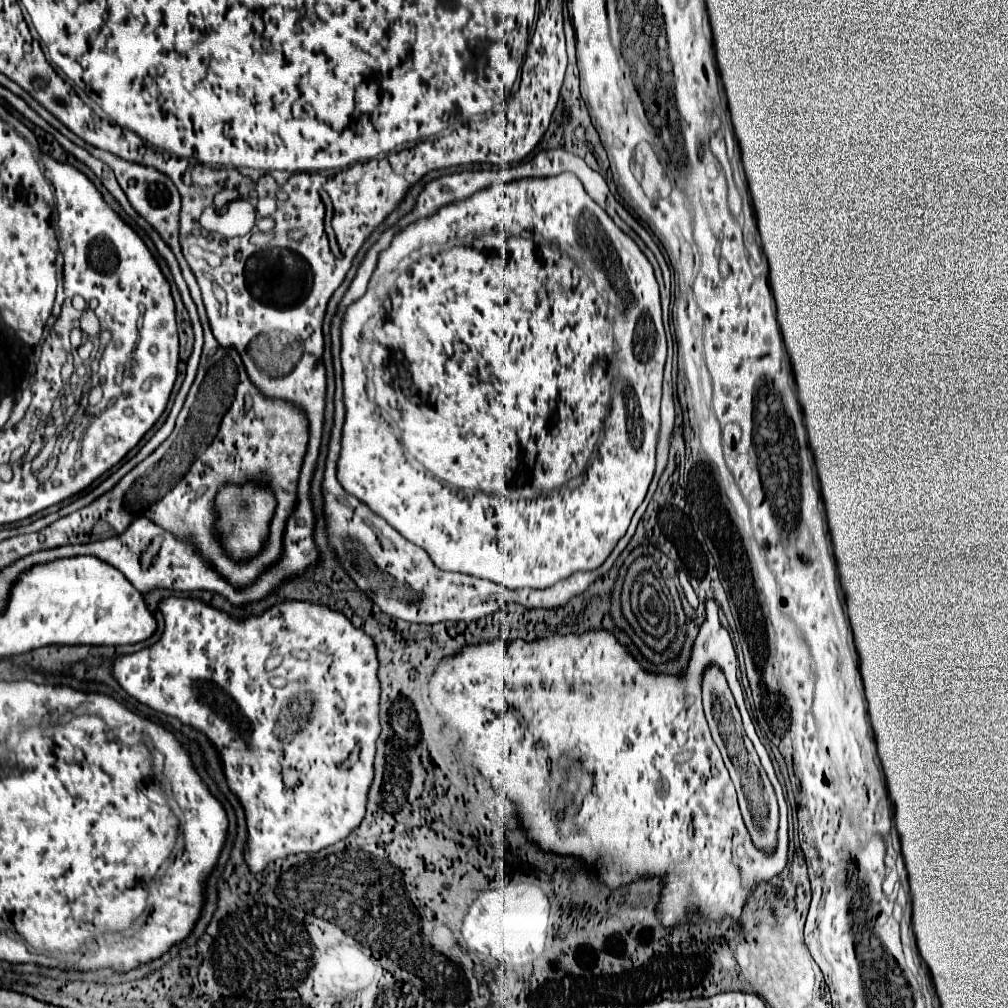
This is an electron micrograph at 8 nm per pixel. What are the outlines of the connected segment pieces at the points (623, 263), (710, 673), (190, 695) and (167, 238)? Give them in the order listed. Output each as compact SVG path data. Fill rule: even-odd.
M561 173L561 175L555 175L555 177L541 177L541 179L535 179L535 177L527 177L527 179L523 179L523 181L511 181L511 183L499 183L499 185L491 185L491 189L483 189L483 191L479 191L479 193L473 193L473 195L471 195L471 197L467 197L467 201L455 201L455 203L451 203L451 205L445 205L445 207L441 207L441 209L437 209L437 211L435 211L435 215L431 215L431 217L427 217L427 219L423 219L423 221L419 221L419 223L415 223L415 225L409 225L409 227L405 227L405 229L403 229L403 230L401 230L401 231L400 231L400 232L398 232L398 233L397 233L397 234L396 234L396 235L395 235L395 237L394 237L394 239L393 239L393 240L392 240L392 242L391 242L391 244L390 244L390 245L389 245L389 248L387 248L387 249L386 249L386 250L384 250L384 251L383 251L383 252L381 252L381 253L379 253L379 256L380 256L380 257L379 257L379 259L378 259L378 263L377 263L377 267L376 267L376 269L375 269L375 271L373 271L373 275L371 275L371 279L370 279L370 281L369 281L369 284L368 284L368 287L367 287L367 293L365 293L365 295L363 295L363 296L362 296L362 297L361 297L361 298L360 298L360 299L359 299L359 300L357 300L357 301L356 301L356 302L354 302L354 303L353 303L353 305L351 305L351 307L348 307L348 308L347 308L347 310L346 310L346 312L345 312L345 315L344 315L344 317L343 317L343 320L342 320L342 323L341 323L341 344L342 344L342 346L341 346L341 353L340 353L340 357L341 357L341 363L342 363L342 369L343 369L343 373L342 373L342 381L343 381L343 389L344 389L344 393L343 393L343 403L345 403L345 425L343 425L343 437L341 437L341 455L339 455L339 461L337 461L337 481L339 481L339 483L341 483L341 485L343 485L343 489L345 489L345 491L347 491L347 493L351 493L351 495L353 495L353 497L355 497L355 499L359 499L359 501L363 501L363 505L367 505L367 507L369 507L369 509L371 509L371 511L375 511L375 515L379 515L379 517L383 517L383 519L385 519L385 521L387 521L387 523L389 523L389 525L393 525L393 529L397 529L397 531L399 531L399 533L401 533L401 535L403 535L403 537L407 537L407 539L409 539L409 541L411 541L411 543L415 543L415 545L419 545L419 547L423 547L423 549L425 549L425 551L427 551L427 553L429 553L429 557L431 557L431 561L435 561L435 565L437 565L437 567L439 567L439 569L443 569L443 571L459 571L459 573L467 573L467 575L473 575L473 577L479 577L479 579L491 579L491 581L495 581L495 583L499 583L499 585L505 585L505 587L507 587L507 589L523 589L523 587L531 587L531 589L547 589L547 587L551 587L551 585L555 585L555 583L557 583L557 581L563 581L563 579L567 579L567 577L571 577L571 575L573 575L573 573L577 573L577 571L595 571L595 569L597 569L597 567L601 567L601 565L603 565L603 563L605 563L605 559L607 559L607 557L609 557L609 555L611 555L611 551L613 551L613 549L615 549L615 545L617 545L617 541L619 541L619 539L621 539L621 537L623 537L623 535L625 535L625 533L627 533L627 527L629 527L629 523L631 523L631 517L633 517L633 513L635 513L635 511L637 511L637 507L639 507L639 505L641 505L641 503L643 503L643 499L645 499L645 495L647 495L647 489L649 489L649 485L651 485L651 479L653 479L653 475L655 475L655 455L657 455L657 439L659 439L659 427L661 427L661 417L659 417L659 407L661 407L661 385L663 385L663 369L665 369L665 359L667 359L667 343L665 343L665 329L663 329L663 321L661 321L661 295L659 295L659 285L657 285L657 281L655 281L655 273L653 273L653 267L651 267L651 263L649 263L649 261L647 261L647 257L645 257L645 255L644 255L644 254L643 254L643 251L641 251L641 250L640 250L640 248L639 248L639 247L638 247L638 245L637 245L637 244L636 244L636 243L635 243L635 242L634 242L634 241L633 241L633 240L632 240L632 239L631 239L631 238L630 238L630 237L629 237L629 236L628 236L628 235L625 235L625 233L623 233L623 231L621 231L621 229L619 229L619 227L617 227L617 225L615 225L615 223L613 223L613 219L611 219L611 217L609 217L609 215L607 215L607 211L605 211L605 209L601 209L601 207L599 207L599 205L595 205L595 201L591 201L591 197L589 197L589 193L587 193L587 191L585 191L585 189L583 189L583 183L581 183L581 181L579 181L579 177L573 177L573 173ZM523 229L527 229L527 231L535 231L535 233L543 233L543 239L545 239L545 241L543 241L543 239L539 239L539 241L535 241L535 239L525 239L525 237L521 237L521 235L517 235L517 233L521 233L521 231L523 231ZM559 245L567 245L567 247L575 247L575 253L577 253L577 255L575 255L575 257L579 257L579 259L583 259L583 265L585 265L585 263L589 263L589 261L591 261L591 257L593 257L593 279L595 279L595 283L593 283L593 279L591 279L591 277L589 277L589 275L587 275L587 273L585 273L585 271L583 271L583 269L581 269L581 267L579 267L579 265L577 265L577 263L575 263L575 259L573 259L573 257L569 257L569 255L567 255L567 253L563 253L563 251L561 251L561 249L559 249ZM389 293L391 293L391 309L389 309L389 313L391 313L391 319L390 319L390 320L388 320L388 321L387 321L387 307L389 307ZM603 297L605 297L605 299L607 299L607 301L609 301L609 313L611 313L611 315L609 315L609 317L611 317L611 319L613 319L613 327L615 327L615 335L613 335L613 333L611 333L611 319L609 319L609 317L607 317L607 301L605 301L605 299L603 299ZM370 327L373 327L373 330L374 330L374 331L373 331L373 339L371 339L371 345L370 345L370 344L369 344L369 343L368 343L368 342L367 342L367 341L366 341L366 338L365 338L365 337L364 337L364 335L363 335L363 333L362 333L362 332L363 332L363 331L365 331L365 330L367 330L367 329L368 329L368 328L370 328ZM379 338L381 338L381 339L384 339L384 344L385 344L385 346L386 346L386 347L391 347L391 353L387 353L387 349L383 349L383 345L379 345ZM615 343L617 343L617 345L619 345L619 351L621 351L621 349L623 349L623 359L621 359L621 361L619 361L619 363L617 363L617 367L613 367L613 369L611 369L611 359L613 359L613 353L615 353ZM372 365L373 365L373 383L375 383L375 388L374 388L374 385L373 385L373 383L372 383L372 382L371 382L371 381L369 381L369 373L367 373L367 372L368 372L368 371L370 371L370 370L371 370L371 369L372 369ZM495 377L497 377L497 379L499 379L499 381L501 381L501 387L499 387L499 389L501 389L501 391L503 391L503 389L507 389L507 393L501 393L501 391L499 391L499 389L497 389L497 387L495 387L495 383L493 383L493 379L495 379ZM623 379L631 379L631 381L629 381L629 383L627 383L627 385L625 385L625 383L623 383ZM387 405L393 405L393 407L395 407L395 409L397 409L397 411L395 411L395 425L387 425L387 417L383 417L383 415L381 415L381 413L387 413ZM603 425L604 425L604 432L605 432L605 436L604 436L604 442L602 442L602 443L601 443L601 444L600 444L600 445L599 445L599 447L598 447L598 449L597 449L597 443L599 443L599 437L601 437L601 431L603 431ZM595 449L597 449L597 456L598 456L598 457L599 457L599 459L597 459L597 461L595 461L595 462L593 462L593 461L591 461L591 465L589 465L589 459L591 459L591 455L593 455L593 451L595 451ZM585 473L587 473L587 479L583 479L583 485L579 485L579 487L575 487L575 489L571 489L571 487L567 487L567 485L569 485L569 481L573 481L573 479L579 479L579 477L583 477L583 475L585 475Z
M707 665L705 673L703 673L703 683L701 683L701 691L703 691L703 709L705 709L705 717L707 717L707 723L709 723L709 729L711 729L711 735L713 735L713 741L715 745L719 747L721 755L723 755L723 761L729 769L729 775L731 775L731 781L737 789L737 795L739 795L739 807L741 807L741 813L743 813L743 819L745 817L751 817L749 809L747 809L747 801L745 801L745 795L743 795L743 785L739 781L739 773L735 771L729 755L735 751L735 741L739 741L741 735L745 735L743 731L743 723L741 723L741 713L735 705L735 699L733 699L733 693L727 685L727 679L723 675L723 671L719 669L719 665Z
M167 597L159 601L159 609L163 613L165 619L165 629L163 635L157 643L153 643L151 647L145 647L137 653L131 655L121 655L113 661L111 667L111 675L113 679L139 703L165 713L169 717L181 719L185 725L201 731L217 749L219 759L221 759L221 767L227 779L229 789L237 795L239 803L243 805L245 811L245 821L247 821L247 843L245 843L245 863L249 867L251 873L261 873L263 869L267 869L267 865L275 859L283 859L295 853L315 853L321 851L329 845L335 845L337 841L343 841L345 837L349 837L365 819L365 811L367 811L367 793L371 789L371 781L373 781L373 761L375 761L375 743L381 735L381 723L379 723L379 677L377 677L377 669L379 669L379 661L377 661L377 653L375 653L375 643L371 641L371 637L367 633L363 633L363 629L353 627L347 617L343 617L343 613L335 613L333 609L327 609L327 605L319 605L319 603L309 603L309 601L295 601L295 599L287 599L283 603L277 603L269 609L265 609L261 615L251 615L247 619L235 619L225 611L219 611L199 599L183 599L183 597ZM271 657L279 657L279 665L269 669L267 661ZM313 693L315 695L315 709L309 715L309 723L293 735L293 741L289 745L285 745L285 741L281 743L279 739L275 739L273 735L273 725L275 719L281 713L281 707L289 701L289 697L293 695L307 695ZM361 743L361 755L359 755L359 763L351 765L351 767L341 767L349 755L353 753L355 745ZM287 769L295 769L297 771L297 785L287 785L285 781L285 771Z
M89 145L87 151L89 151L93 157L101 159L105 165L109 165L109 167L113 169L113 173L115 173L121 189L125 191L131 207L161 235L161 239L171 247L177 263L183 265L185 259L183 259L183 255L181 255L179 241L177 241L177 229L179 229L179 223L177 223L177 221L179 221L179 209L181 209L181 205L179 205L179 193L177 193L175 185L171 183L171 179L165 177L163 173L151 169L151 167L143 167L143 165L137 165L137 163L123 161L123 159L113 157L111 153L101 151L101 149L95 149L95 147L91 147L91 145Z

